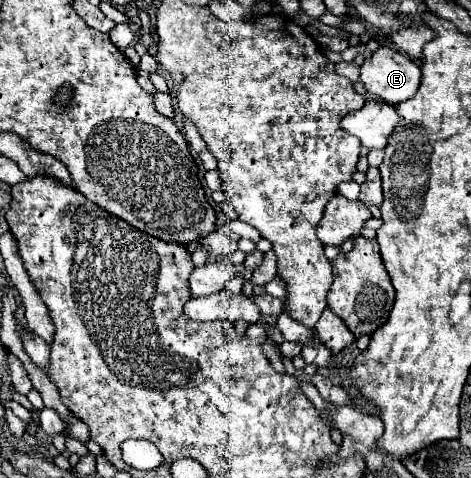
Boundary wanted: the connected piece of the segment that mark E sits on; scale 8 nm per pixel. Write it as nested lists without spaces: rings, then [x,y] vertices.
[[[388,46],[372,52],[360,68],[364,88],[390,106],[412,98],[420,86],[420,76],[422,72],[410,56]]]

